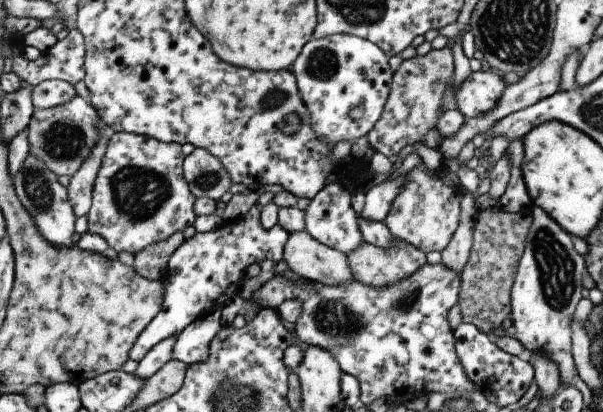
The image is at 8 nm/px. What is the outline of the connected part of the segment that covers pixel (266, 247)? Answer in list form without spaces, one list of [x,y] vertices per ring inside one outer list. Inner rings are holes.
[[[256,204],[238,221],[223,223],[213,231],[195,233],[169,257],[161,280],[165,285],[161,311],[137,337],[129,353],[130,359],[141,361],[157,343],[173,335],[178,336],[199,317],[226,307],[238,296],[246,269],[253,263],[260,264],[265,259],[277,263],[284,260],[284,248],[290,234],[278,224],[264,229],[259,220],[262,209],[263,206]]]

